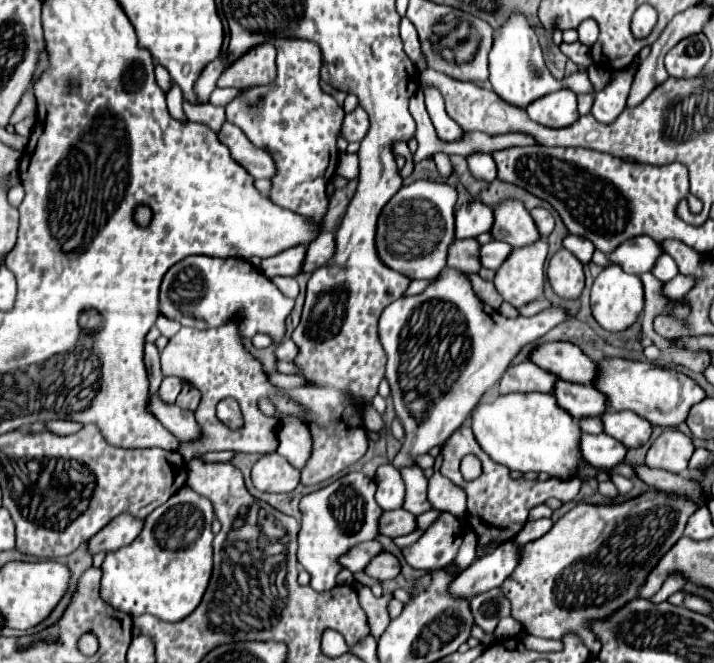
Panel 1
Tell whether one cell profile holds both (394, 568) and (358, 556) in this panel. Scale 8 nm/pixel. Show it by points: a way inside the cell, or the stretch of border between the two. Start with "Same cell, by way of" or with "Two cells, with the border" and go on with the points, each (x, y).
Two cells, with the border (364, 570), (366, 568), (366, 565), (370, 562), (370, 559), (373, 559), (374, 555), (377, 555), (378, 553), (380, 553), (380, 551), (383, 550)

